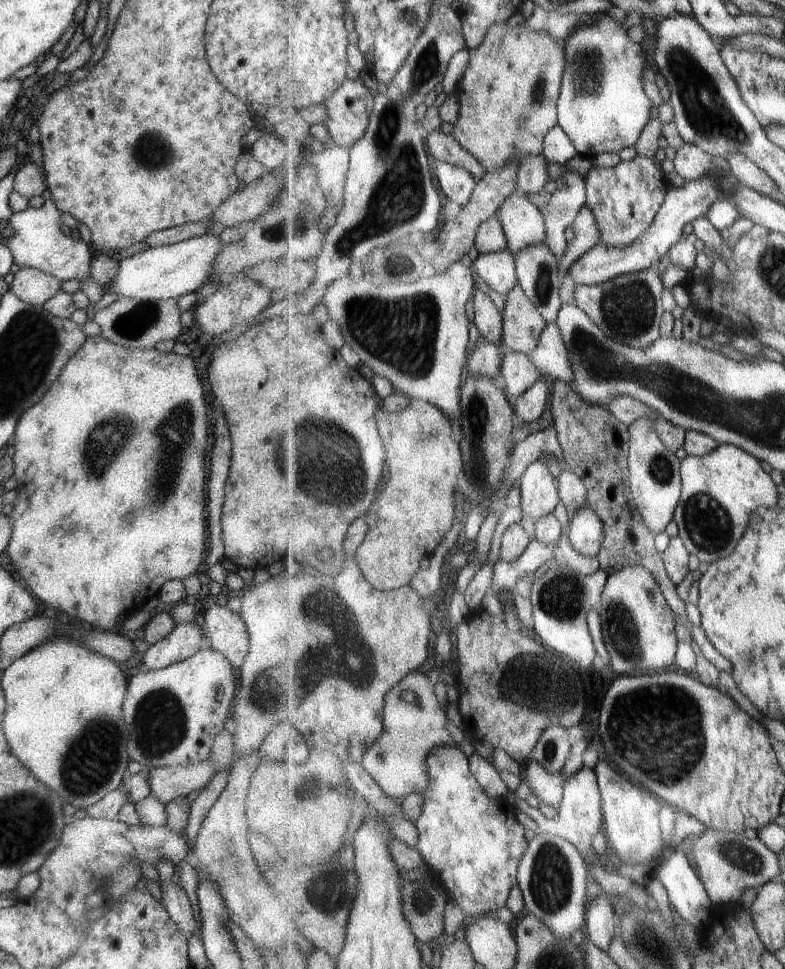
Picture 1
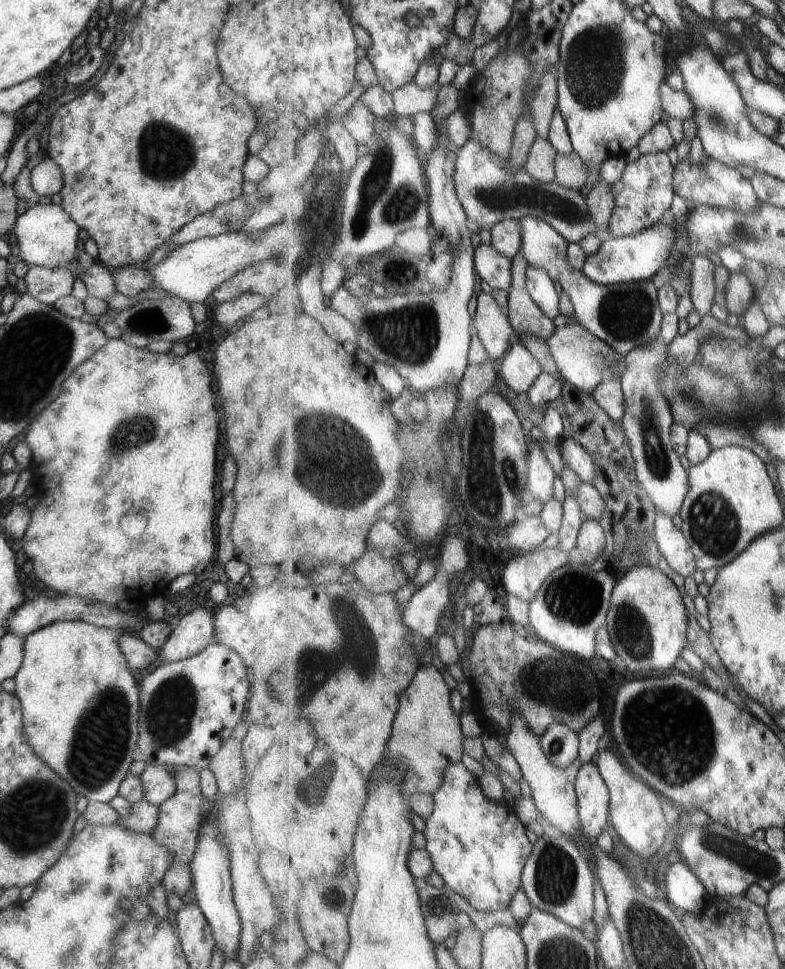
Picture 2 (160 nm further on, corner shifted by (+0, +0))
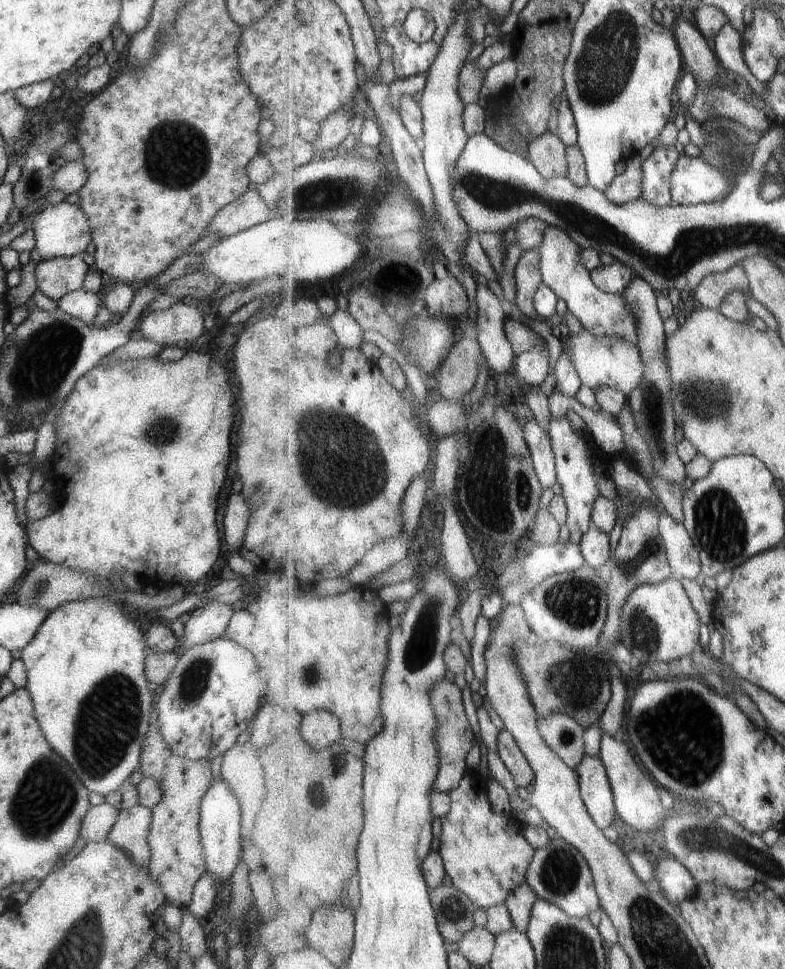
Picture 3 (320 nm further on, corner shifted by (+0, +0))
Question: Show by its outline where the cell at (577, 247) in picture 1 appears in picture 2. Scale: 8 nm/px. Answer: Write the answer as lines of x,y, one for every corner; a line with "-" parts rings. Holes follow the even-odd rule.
603,181
593,187
593,190
586,197
590,215
598,228
595,236
603,241
611,235
609,232
610,218
616,207
616,198
612,193
612,184

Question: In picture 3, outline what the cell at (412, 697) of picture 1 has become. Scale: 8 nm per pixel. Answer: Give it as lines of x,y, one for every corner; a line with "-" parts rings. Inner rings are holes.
445,678
437,680
435,686
429,692
431,698
431,706
433,712
437,716
438,728
435,730
435,742
437,742
437,750
439,750
439,776
437,776
437,784
435,789
441,792
451,792
455,788
459,788
463,776
466,776
465,758
473,748
473,730
469,724
469,718
465,714
465,706
463,706
463,698
457,684
449,682

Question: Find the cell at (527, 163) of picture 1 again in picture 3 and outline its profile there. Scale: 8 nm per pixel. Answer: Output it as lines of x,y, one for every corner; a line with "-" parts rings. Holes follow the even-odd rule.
547,130
526,147
529,150
528,160
543,178
549,180
567,177
567,150
559,136

